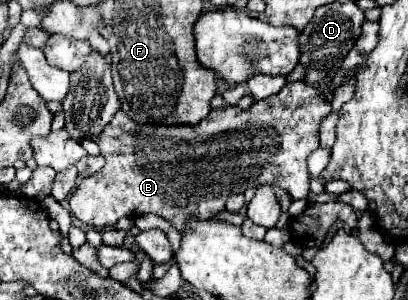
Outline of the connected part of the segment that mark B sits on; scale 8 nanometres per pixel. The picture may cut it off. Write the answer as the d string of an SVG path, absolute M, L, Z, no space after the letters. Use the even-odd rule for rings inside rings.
M304 82L286 84L276 96L270 96L268 100L254 102L248 110L240 110L238 106L222 106L222 108L214 110L208 118L204 118L204 120L202 120L200 124L196 124L196 126L138 126L138 124L134 124L122 110L118 110L116 116L102 128L102 132L96 134L96 136L92 136L92 140L98 142L100 154L106 158L106 164L104 164L104 168L102 168L100 172L96 172L94 176L84 178L84 180L78 184L76 192L74 192L74 194L70 196L70 200L68 200L68 202L70 202L70 210L72 210L72 214L74 214L80 222L84 222L84 224L88 224L88 226L94 226L94 228L112 226L112 224L116 224L122 216L138 216L138 214L148 214L148 212L150 212L150 214L156 214L156 216L168 220L176 230L182 232L182 230L186 230L186 224L188 224L190 220L208 220L208 218L212 218L214 214L222 212L222 210L224 210L224 204L226 204L226 198L228 198L230 194L244 194L244 190L256 187L262 183L272 182L274 186L280 186L280 188L288 190L294 200L306 198L306 196L308 196L308 190L310 190L310 172L308 172L308 168L306 168L306 158L310 156L312 150L316 150L316 148L320 146L320 142L318 142L320 120L322 120L324 116L328 116L330 110L332 110L330 102L326 102L326 100L320 96L320 92L318 92L316 88L306 86Z

